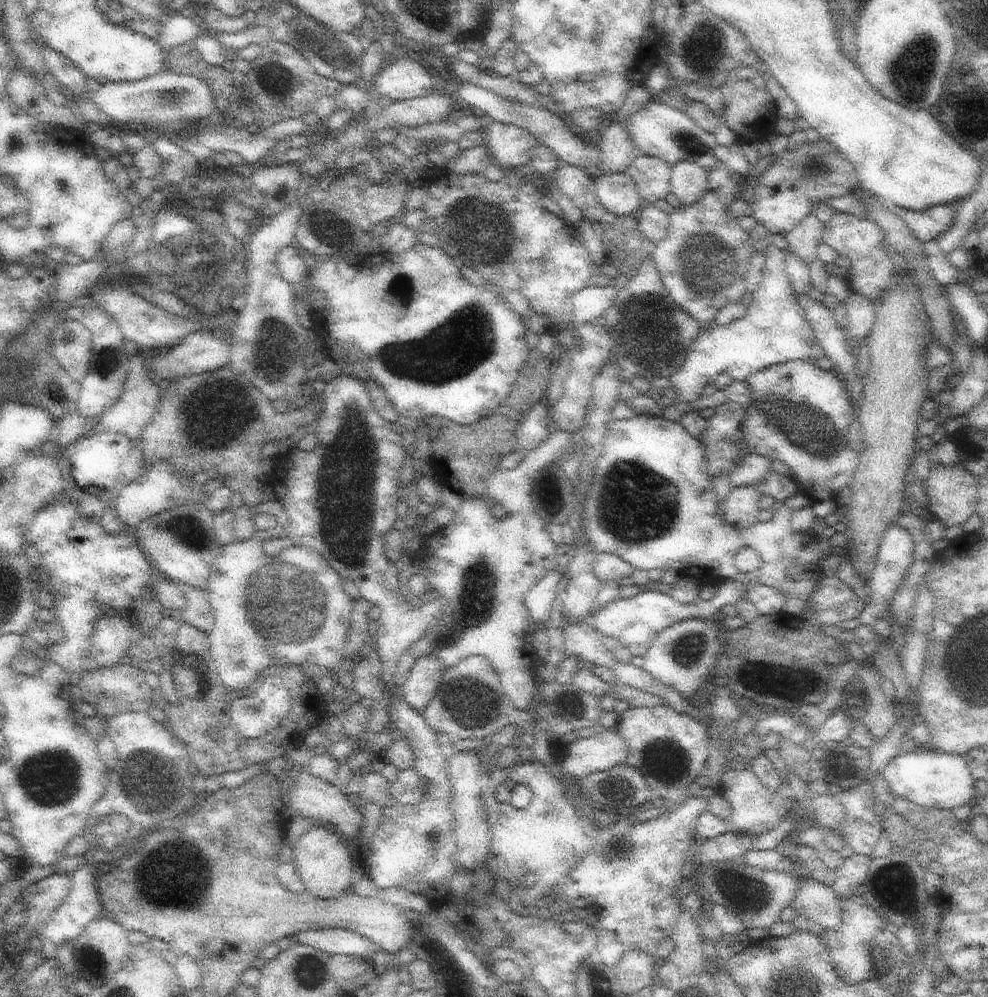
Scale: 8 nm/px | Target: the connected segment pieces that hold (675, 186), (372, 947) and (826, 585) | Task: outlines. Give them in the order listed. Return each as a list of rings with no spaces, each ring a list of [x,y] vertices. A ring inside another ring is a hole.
[[[680,161],[673,164],[671,192],[676,195],[679,204],[696,204],[709,188],[709,171],[692,161]]]
[[[342,927],[308,929],[299,932],[296,940],[328,954],[356,955],[368,960],[371,960],[372,954],[380,950],[369,938]]]
[[[824,574],[819,578],[811,599],[819,621],[825,625],[859,618],[866,603],[865,599],[859,597],[851,586],[847,586],[836,575]]]

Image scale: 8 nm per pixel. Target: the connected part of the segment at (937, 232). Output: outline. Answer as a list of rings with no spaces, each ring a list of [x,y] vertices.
[[[889,204],[894,211],[918,237],[921,243],[938,239],[955,221],[951,205],[936,205],[923,211],[910,210]]]

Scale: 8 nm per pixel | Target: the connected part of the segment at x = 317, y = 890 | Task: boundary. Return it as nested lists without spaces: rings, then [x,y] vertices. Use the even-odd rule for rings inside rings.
[[[312,824],[310,830],[303,834],[294,845],[293,855],[296,870],[306,891],[321,899],[335,899],[352,890],[351,881],[354,879],[354,862],[345,844],[340,840],[340,834],[327,825],[316,826]]]

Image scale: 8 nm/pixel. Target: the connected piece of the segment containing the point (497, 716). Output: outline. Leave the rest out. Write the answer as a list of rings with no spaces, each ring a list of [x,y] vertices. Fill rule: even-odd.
[[[482,655],[469,656],[457,665],[448,667],[436,696],[432,697],[422,715],[436,733],[446,733],[452,739],[489,740],[508,724],[519,725],[527,730],[535,725],[535,717],[530,712],[519,711],[513,705],[510,697],[503,691],[498,671]]]

